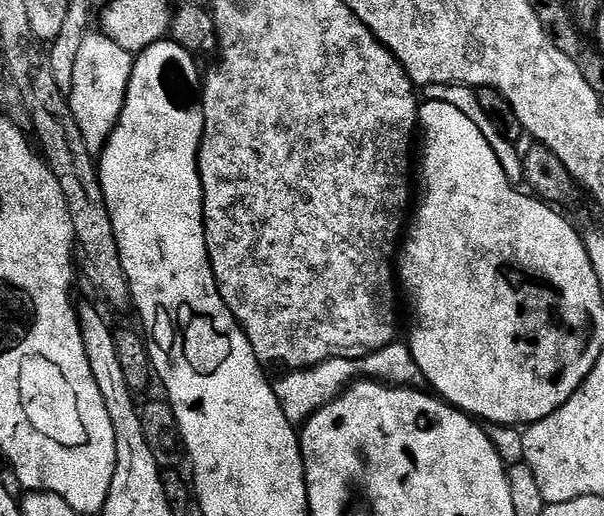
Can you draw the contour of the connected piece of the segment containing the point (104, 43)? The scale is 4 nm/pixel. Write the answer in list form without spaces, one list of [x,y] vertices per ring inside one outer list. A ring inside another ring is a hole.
[[[89,32],[82,40],[76,67],[70,72],[72,90],[70,86],[68,106],[74,112],[74,120],[78,120],[78,128],[82,128],[82,140],[86,140],[86,148],[90,148],[93,156],[103,153],[124,113],[133,65],[134,55],[126,52],[126,48],[118,48],[118,44],[102,32]]]

